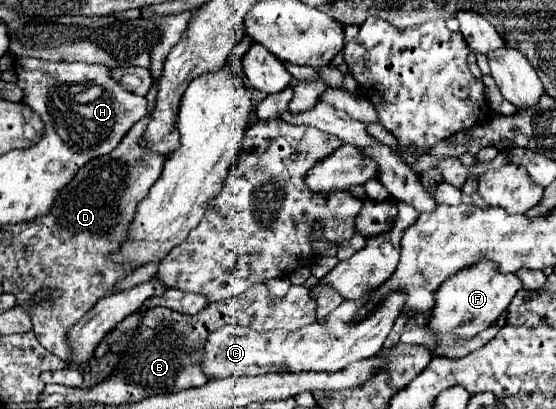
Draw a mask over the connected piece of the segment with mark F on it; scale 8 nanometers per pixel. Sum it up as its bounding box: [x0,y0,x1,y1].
[427,261,523,339]

